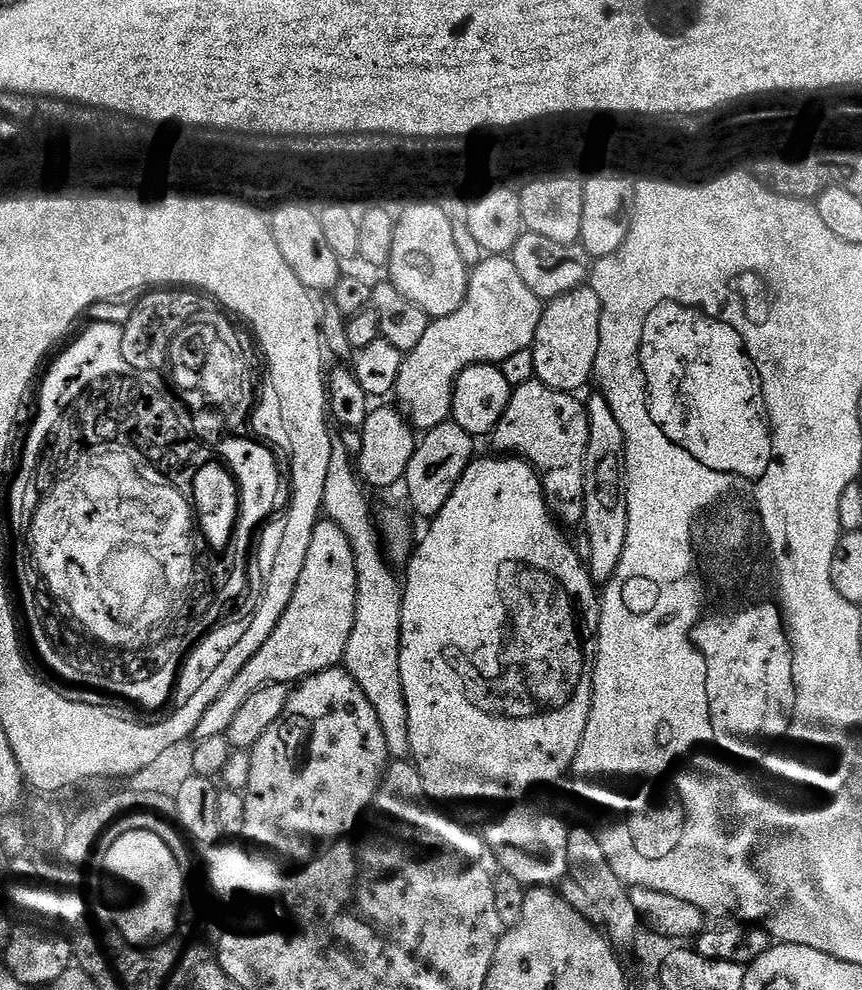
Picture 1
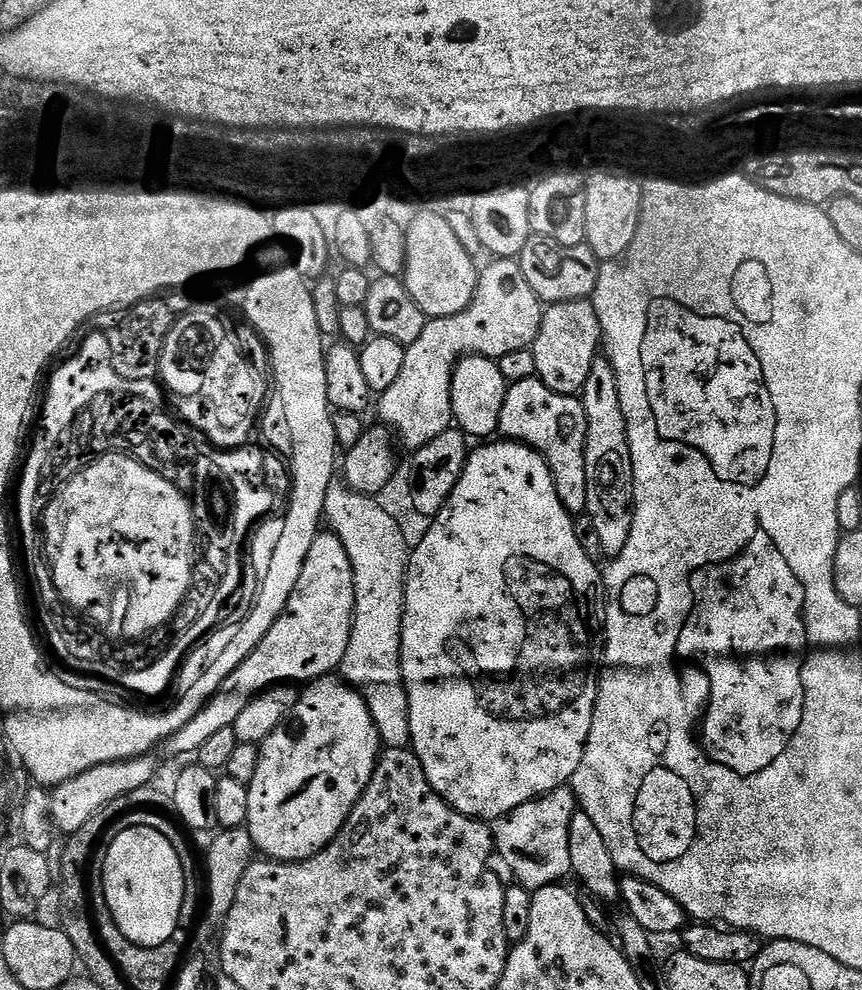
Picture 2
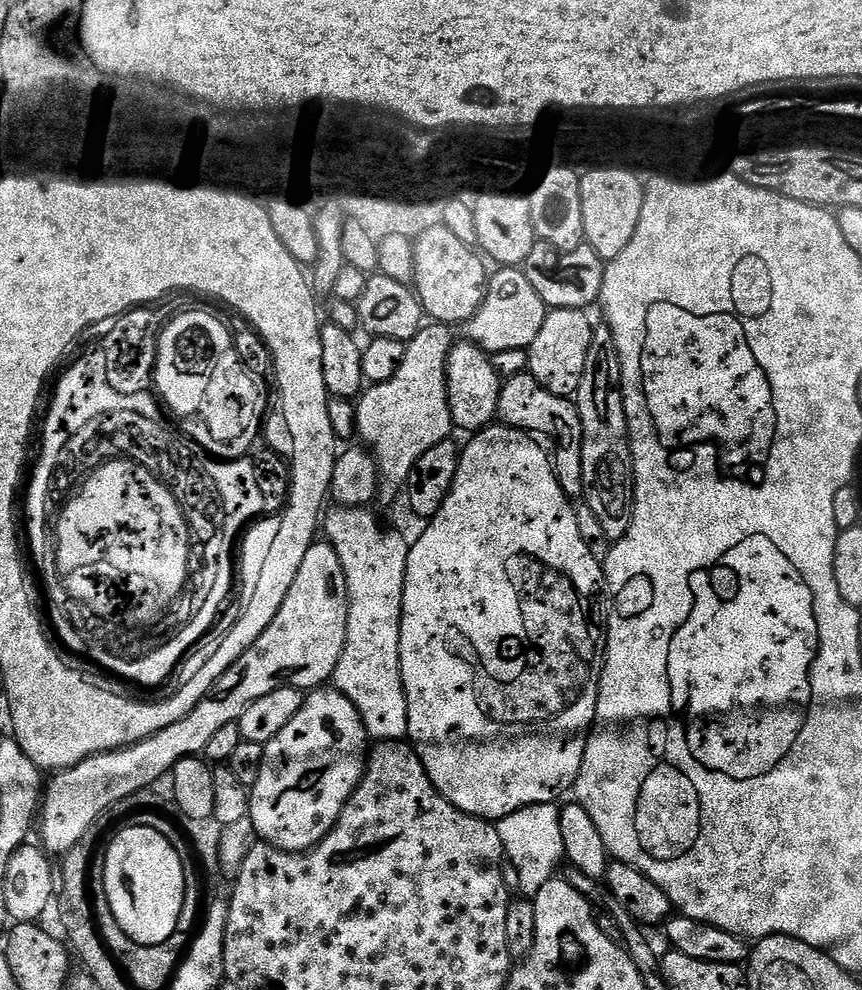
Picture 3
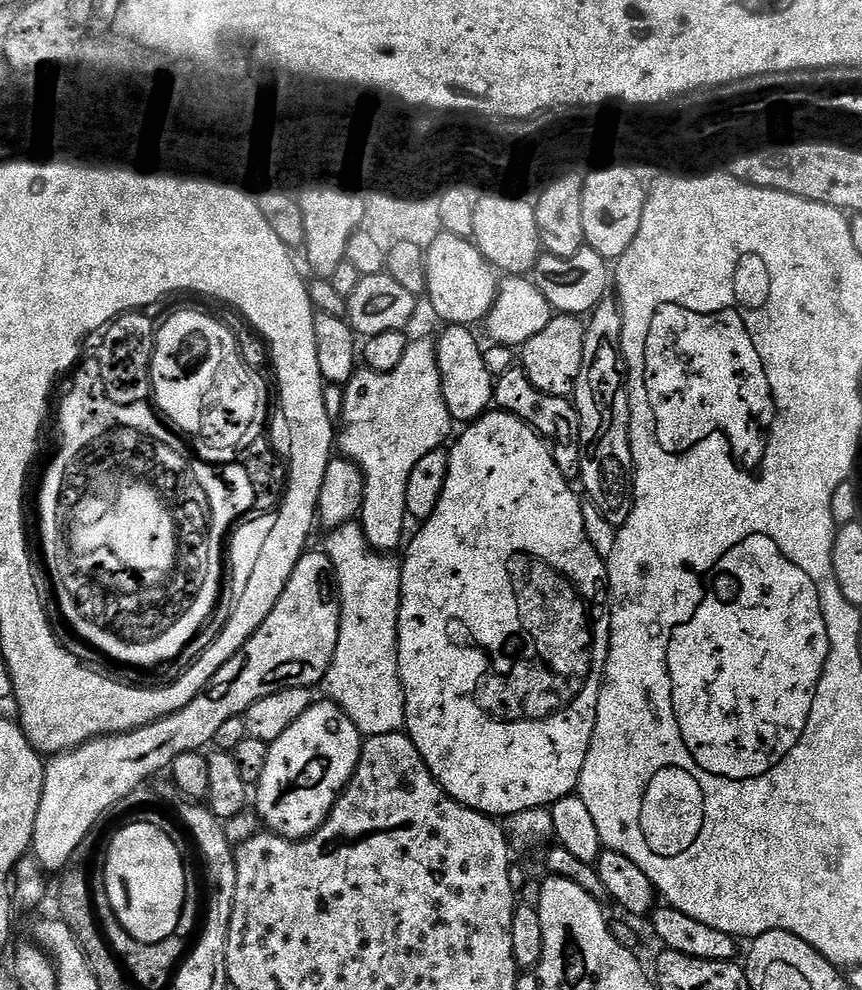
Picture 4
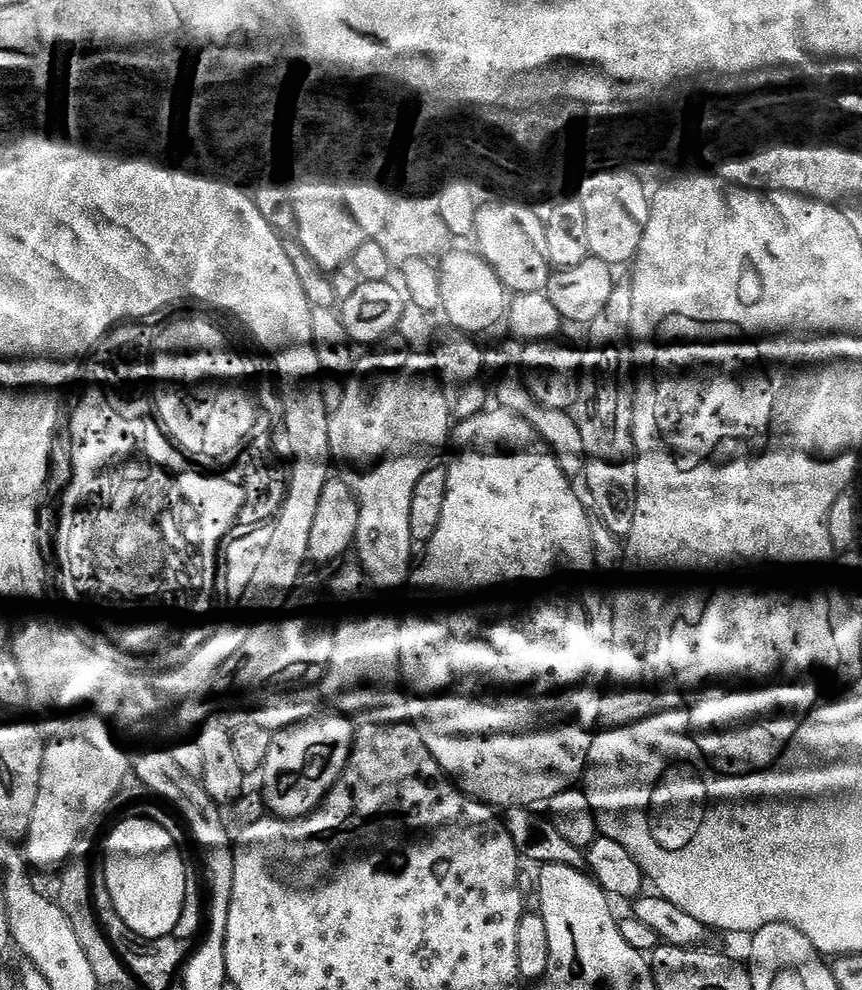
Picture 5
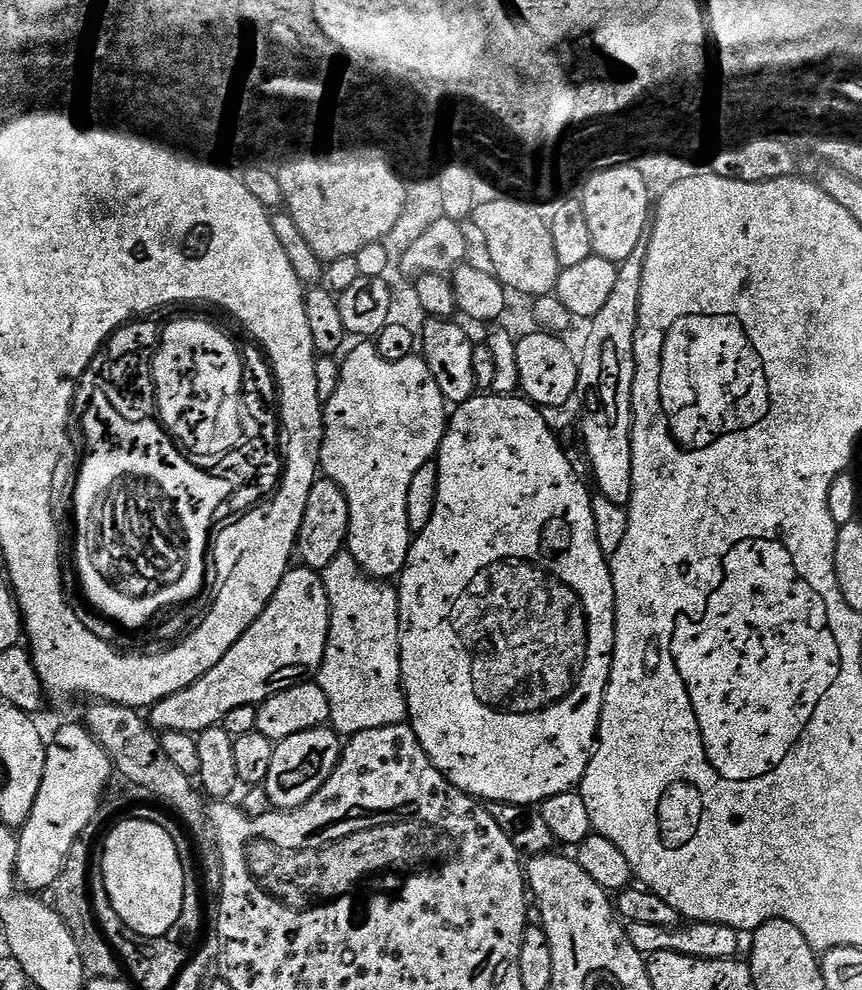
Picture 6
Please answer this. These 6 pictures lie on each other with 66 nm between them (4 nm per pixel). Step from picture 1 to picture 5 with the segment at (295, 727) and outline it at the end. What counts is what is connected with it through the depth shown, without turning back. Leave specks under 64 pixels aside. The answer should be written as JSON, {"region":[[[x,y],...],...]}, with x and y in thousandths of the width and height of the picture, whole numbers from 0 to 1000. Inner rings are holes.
{"region":[[[369,721],[362,727],[343,735],[336,735],[333,739],[324,740],[317,746],[313,754],[313,766],[309,766],[309,774],[304,781],[304,789],[306,788],[304,803],[310,819],[317,825],[326,828],[348,828],[352,824],[358,824],[361,820],[370,816],[372,810],[381,804],[382,798],[390,793],[392,786],[399,780],[408,761],[410,728],[393,721],[376,722]]]}

